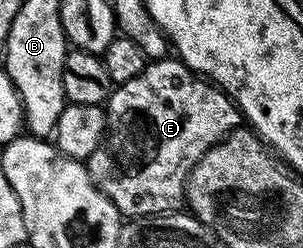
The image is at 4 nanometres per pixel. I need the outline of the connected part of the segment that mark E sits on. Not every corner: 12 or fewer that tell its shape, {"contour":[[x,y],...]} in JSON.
{"contour":[[178,59],[115,85],[89,159],[127,219],[178,210],[241,125]]}

